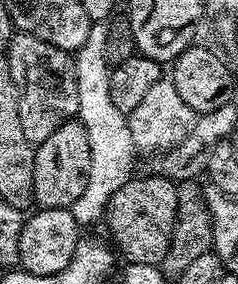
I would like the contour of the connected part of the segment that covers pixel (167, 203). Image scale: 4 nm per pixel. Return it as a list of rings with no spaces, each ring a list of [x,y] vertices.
[[[154,173],[147,179],[138,178],[131,177],[120,189],[116,189],[116,193],[110,198],[110,204],[106,206],[104,224],[106,223],[107,229],[110,230],[109,238],[117,254],[121,258],[123,255],[126,263],[158,265],[168,253],[172,229],[176,225],[178,183],[166,179],[160,173]]]

